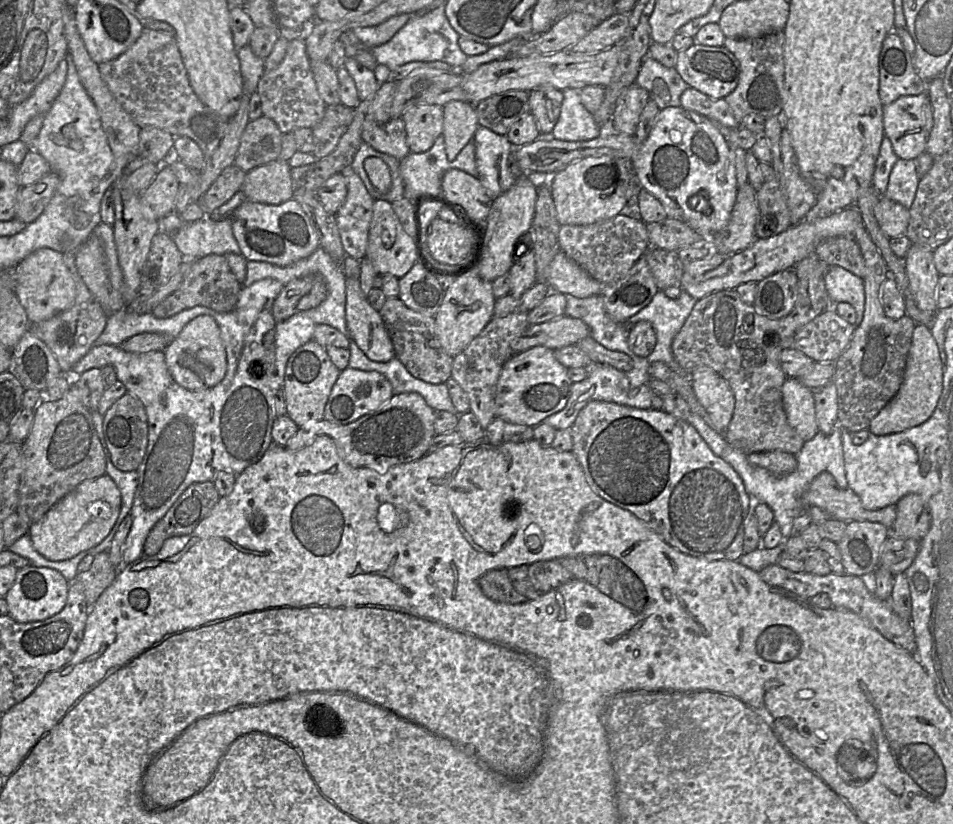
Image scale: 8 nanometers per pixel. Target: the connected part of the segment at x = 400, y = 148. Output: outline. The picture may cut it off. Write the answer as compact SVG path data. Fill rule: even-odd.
M393 118L387 123L366 123L362 131L362 139L375 150L400 161L411 153L402 118Z

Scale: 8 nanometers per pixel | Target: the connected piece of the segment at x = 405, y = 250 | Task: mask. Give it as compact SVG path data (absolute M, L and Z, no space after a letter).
M374 200L365 258L370 260L378 275L391 274L399 279L417 262L413 237L405 232L388 201Z

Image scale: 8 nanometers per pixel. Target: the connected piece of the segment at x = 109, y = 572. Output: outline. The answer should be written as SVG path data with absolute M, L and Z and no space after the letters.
M105 551L94 556L89 570L76 575L73 582L79 583L83 587L89 607L93 606L106 588L112 584L117 576L117 571Z

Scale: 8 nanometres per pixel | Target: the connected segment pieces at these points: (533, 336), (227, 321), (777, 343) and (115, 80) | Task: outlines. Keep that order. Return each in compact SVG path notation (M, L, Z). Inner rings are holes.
M561 316L553 320L530 325L514 342L514 353L526 351L535 346L544 346L555 350L576 345L590 335L589 327L580 319Z
M265 278L262 280L258 280L251 284L248 287L242 287L239 296L237 304L231 312L228 313L219 313L216 312L210 308L210 314L202 312L202 315L209 315L211 316L216 323L219 326L220 329L220 337L223 343L223 346L226 351L226 358L227 358L227 369L226 374L223 380L218 383L216 386L204 390L199 391L190 391L187 390L180 385L178 385L170 375L166 362L165 362L165 356L164 351L151 351L147 353L130 353L125 350L123 350L121 347L117 346L110 346L110 345L100 345L100 346L92 346L92 348L88 351L88 353L83 356L75 365L74 367L67 373L63 373L62 375L66 377L66 380L68 383L77 383L77 376L81 375L82 373L92 369L92 368L99 368L102 369L103 367L110 365L112 366L116 371L116 376L119 382L123 383L126 387L126 390L128 394L131 394L132 396L139 399L146 411L147 419L148 419L148 445L146 448L146 453L144 455L144 458L136 470L138 473L138 485L135 492L134 502L132 509L130 511L130 516L132 517L132 526L130 529L130 532L126 538L126 542L124 544L124 549L122 553L122 562L123 565L127 565L129 563L132 563L133 561L140 558L143 553L143 547L145 540L151 531L151 529L154 527L154 525L168 512L168 510L172 507L172 505L177 501L177 499L181 496L181 494L192 484L199 483L199 482L213 482L215 477L219 472L225 471L230 472L235 475L239 475L241 472L243 472L247 467L250 465L258 462L266 452L266 450L270 447L272 444L272 426L277 418L275 413L275 395L278 392L279 389L283 388L284 383L284 376L285 376L285 370L286 365L288 362L288 359L290 356L301 346L306 344L307 342L313 340L314 330L316 327L316 324L307 316L304 316L301 313L294 314L290 318L288 318L285 321L282 322L276 322L273 314L272 314L272 306L274 303L274 300L279 295L279 293L282 291L284 285L272 278ZM274 331L275 333L275 341L271 346L264 346L263 344L263 338L264 335L269 332ZM254 364L259 364L260 367L257 367L259 369L258 375L254 375L252 372L252 366Z
M813 254L801 260L792 268L798 280L798 294L791 313L784 318L771 320L761 316L753 305L743 303L735 290L725 290L698 300L684 325L672 342L673 356L681 369L690 375L701 366L712 368L727 381L735 398L732 419L724 433L726 442L745 453L782 451L796 455L804 446L804 441L788 424L782 402L782 386L786 380L780 365L780 354L789 349L795 333L832 305L824 285L824 269Z
M143 28L139 38L124 53L113 60L98 64L98 71L114 98L140 128L159 128L174 137L188 137L199 146L204 158L204 168L199 172L196 182L179 187L174 203L174 213L180 214L188 205L198 202L221 172L234 165L241 136L249 123L250 95L243 94L237 112L231 117L221 116L204 105L190 85L174 36Z

